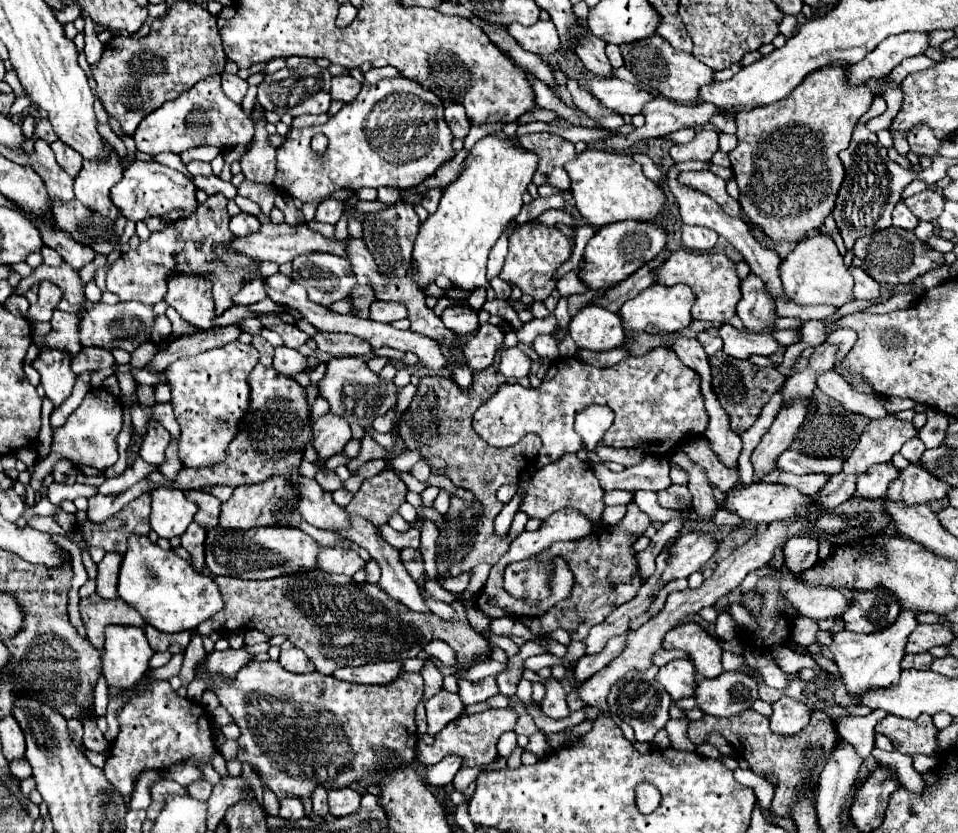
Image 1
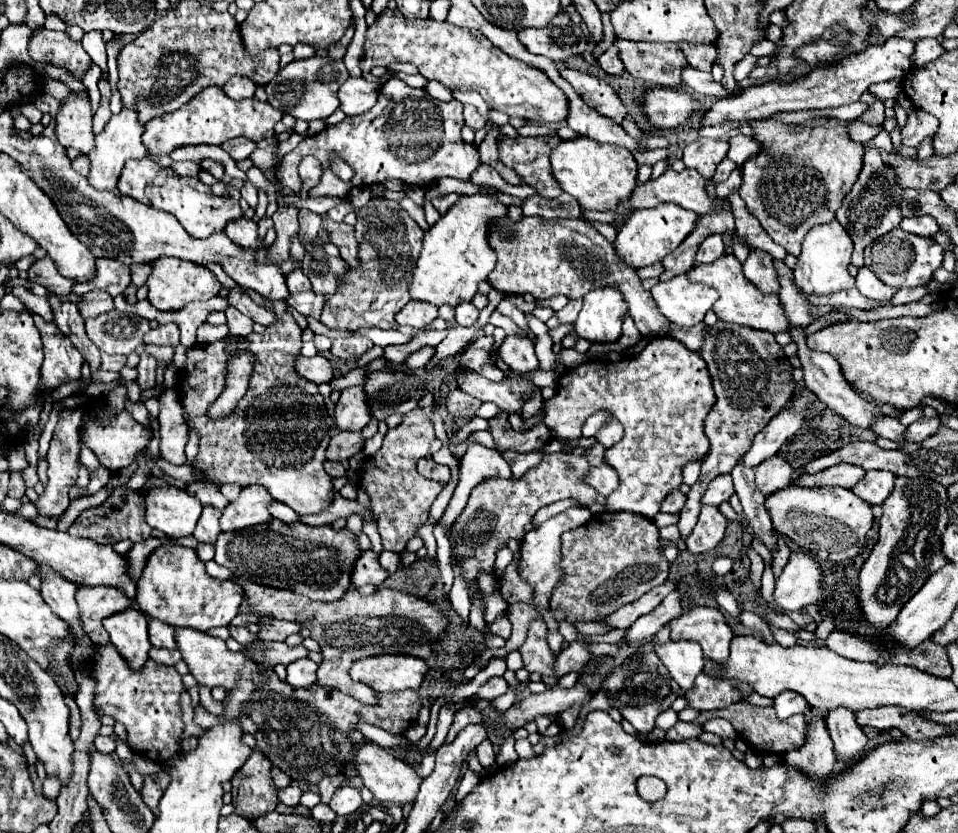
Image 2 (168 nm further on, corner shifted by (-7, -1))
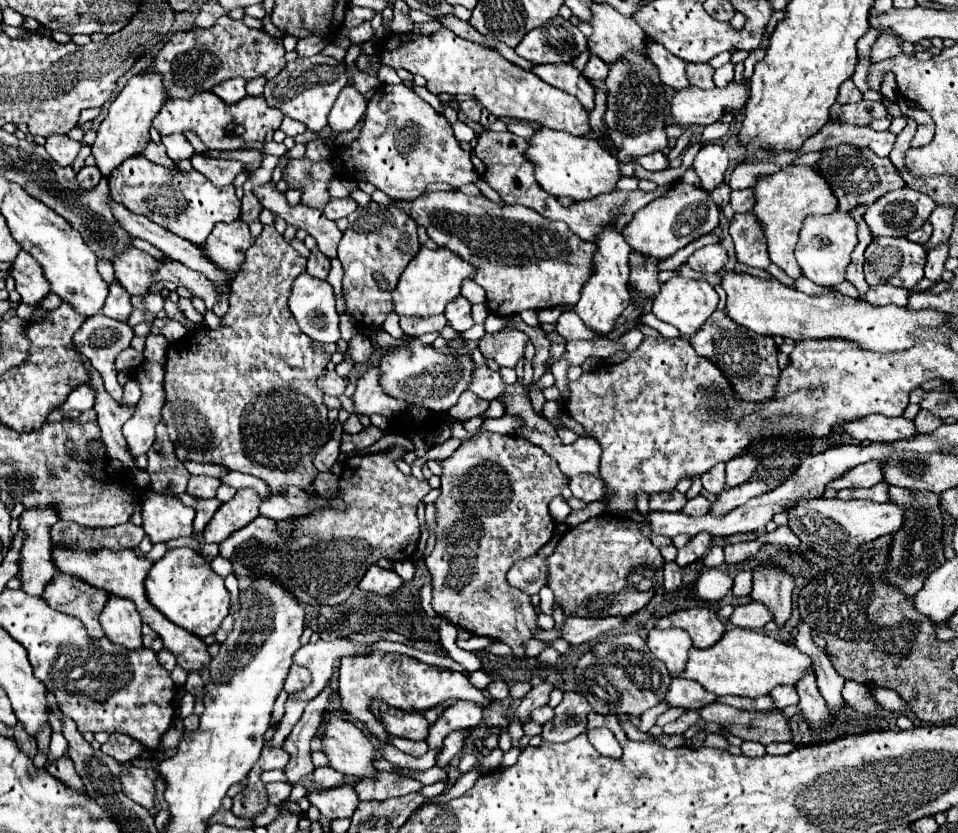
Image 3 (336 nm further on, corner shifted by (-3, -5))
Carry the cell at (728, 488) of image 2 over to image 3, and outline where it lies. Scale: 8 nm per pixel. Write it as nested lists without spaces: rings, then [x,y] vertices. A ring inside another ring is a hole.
[[[698,495],[698,497],[690,499],[690,501],[684,505],[684,513],[692,515],[692,517],[700,517],[700,515],[704,515],[708,509],[710,509],[710,501],[708,501],[704,495]]]

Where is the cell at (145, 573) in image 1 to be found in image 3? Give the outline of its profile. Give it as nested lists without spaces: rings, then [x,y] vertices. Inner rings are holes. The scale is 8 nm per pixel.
[[[170,549],[160,561],[156,561],[152,565],[152,569],[144,581],[144,587],[146,587],[148,601],[158,611],[162,611],[162,615],[166,615],[166,619],[170,619],[178,627],[184,627],[186,631],[200,635],[200,637],[216,633],[220,629],[224,617],[230,613],[230,593],[224,587],[224,579],[220,575],[216,575],[210,569],[210,563],[204,557],[200,557],[194,549]]]

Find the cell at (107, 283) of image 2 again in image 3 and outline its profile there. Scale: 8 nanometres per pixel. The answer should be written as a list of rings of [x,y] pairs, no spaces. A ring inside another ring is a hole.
[[[114,279],[114,283],[110,283],[110,293],[106,297],[106,303],[104,303],[104,309],[102,313],[106,317],[114,317],[118,321],[126,321],[128,315],[132,311],[132,305],[130,305],[130,295],[126,293],[126,289]]]

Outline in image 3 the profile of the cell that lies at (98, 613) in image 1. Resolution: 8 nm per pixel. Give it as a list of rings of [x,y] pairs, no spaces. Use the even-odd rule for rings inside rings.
[[[58,575],[54,583],[46,585],[46,591],[42,595],[42,599],[52,609],[80,619],[86,625],[88,635],[92,639],[100,639],[104,636],[98,615],[108,603],[108,597],[110,595],[106,591],[96,587],[86,587],[82,579],[70,579],[70,575]]]

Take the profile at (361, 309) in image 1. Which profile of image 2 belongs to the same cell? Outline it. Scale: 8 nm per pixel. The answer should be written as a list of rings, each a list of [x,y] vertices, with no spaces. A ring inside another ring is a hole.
[[[378,197],[378,199],[370,199],[370,203],[366,205],[366,207],[362,207],[362,209],[358,209],[356,211],[356,217],[358,217],[358,221],[356,221],[356,225],[354,225],[354,235],[356,235],[356,239],[358,239],[358,267],[350,267],[348,265],[348,273],[342,277],[342,283],[340,283],[340,287],[338,287],[338,291],[326,301],[326,305],[324,305],[324,311],[322,311],[322,323],[324,325],[328,325],[328,327],[332,327],[332,329],[360,329],[360,327],[376,327],[376,329],[396,329],[398,327],[398,323],[396,323],[396,313],[410,301],[410,293],[408,293],[408,285],[410,285],[410,279],[412,279],[412,271],[414,271],[414,263],[416,263],[416,259],[418,259],[418,253],[420,253],[420,247],[422,247],[422,237],[424,237],[424,231],[416,225],[416,221],[406,213],[406,209],[400,205],[400,203],[396,203],[396,201],[388,201],[388,199],[382,199],[382,197]]]

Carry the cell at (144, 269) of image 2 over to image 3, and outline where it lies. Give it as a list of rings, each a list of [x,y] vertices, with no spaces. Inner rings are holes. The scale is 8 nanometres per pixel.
[[[160,293],[148,294],[144,297],[131,296],[131,304],[140,311],[157,314],[164,308],[164,298]]]

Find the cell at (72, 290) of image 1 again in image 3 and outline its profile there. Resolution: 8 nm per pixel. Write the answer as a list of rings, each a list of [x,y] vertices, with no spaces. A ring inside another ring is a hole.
[[[20,251],[18,259],[12,263],[12,277],[16,279],[16,291],[28,305],[42,301],[50,293],[50,283],[40,263],[26,251]]]

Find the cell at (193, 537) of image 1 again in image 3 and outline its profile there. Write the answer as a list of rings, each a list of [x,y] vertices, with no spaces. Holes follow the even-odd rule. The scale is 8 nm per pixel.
[[[196,499],[194,509],[196,509],[196,519],[194,519],[194,531],[202,533],[206,529],[206,525],[210,523],[212,515],[218,511],[222,503],[218,499]]]

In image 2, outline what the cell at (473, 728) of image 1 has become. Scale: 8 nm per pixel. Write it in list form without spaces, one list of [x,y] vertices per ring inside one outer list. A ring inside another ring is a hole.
[[[466,705],[466,707],[462,707],[462,709],[458,709],[458,711],[456,711],[456,715],[454,715],[454,723],[452,723],[452,727],[450,727],[448,735],[446,735],[446,743],[454,741],[454,739],[456,739],[456,735],[458,735],[458,731],[460,731],[460,729],[464,729],[466,725],[470,725],[470,723],[474,723],[474,725],[485,723],[485,718],[482,717],[482,713],[480,713],[478,709],[474,709],[474,707]]]

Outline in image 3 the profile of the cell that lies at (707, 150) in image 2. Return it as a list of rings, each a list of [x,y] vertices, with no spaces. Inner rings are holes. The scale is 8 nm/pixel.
[[[704,143],[694,159],[692,169],[702,181],[702,189],[710,191],[714,189],[722,179],[728,169],[728,153],[722,145],[718,143]]]

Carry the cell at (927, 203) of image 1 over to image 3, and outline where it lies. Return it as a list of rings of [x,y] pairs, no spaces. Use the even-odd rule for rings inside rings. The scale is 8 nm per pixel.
[[[902,187],[882,195],[876,203],[872,203],[866,213],[866,223],[874,237],[906,237],[926,223],[934,207],[936,203],[928,195],[922,195],[910,187]]]

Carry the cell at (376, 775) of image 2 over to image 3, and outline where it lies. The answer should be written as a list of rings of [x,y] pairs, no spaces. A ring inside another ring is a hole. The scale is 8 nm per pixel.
[[[326,715],[324,719],[328,721],[328,727],[322,735],[322,741],[330,767],[348,777],[374,777],[378,773],[374,767],[376,751],[364,731],[342,717]]]

